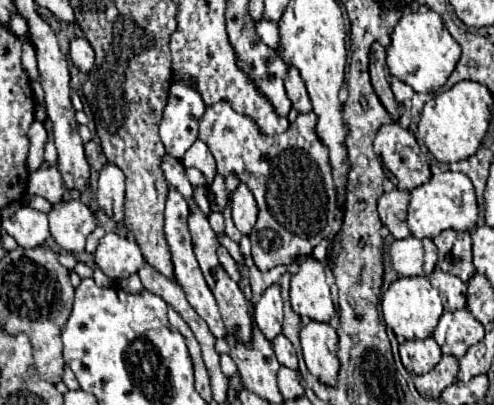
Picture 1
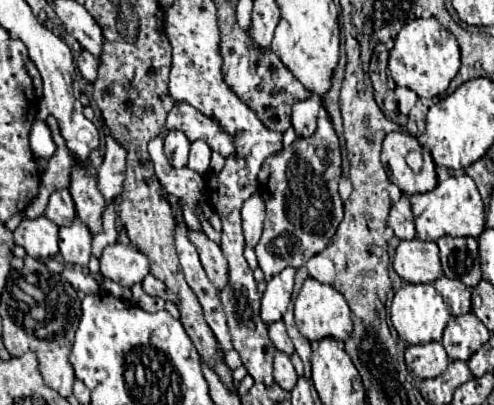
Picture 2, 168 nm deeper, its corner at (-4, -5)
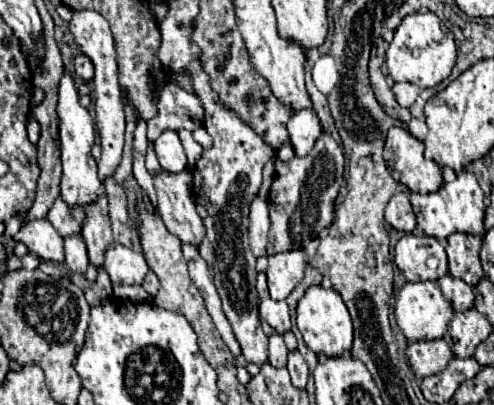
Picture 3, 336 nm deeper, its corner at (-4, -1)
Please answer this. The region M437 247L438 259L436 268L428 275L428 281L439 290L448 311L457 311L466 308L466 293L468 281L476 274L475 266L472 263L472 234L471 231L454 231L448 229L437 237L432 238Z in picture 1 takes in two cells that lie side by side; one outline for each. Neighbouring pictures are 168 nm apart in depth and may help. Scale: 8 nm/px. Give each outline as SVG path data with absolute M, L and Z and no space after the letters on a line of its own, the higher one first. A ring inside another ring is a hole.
M448 229L432 240L438 251L436 268L444 273L455 275L468 284L468 281L476 274L472 263L471 231L461 232Z
M435 268L428 275L428 281L439 290L448 311L457 311L466 308L466 293L468 284L465 284L459 277L444 273L441 269Z

